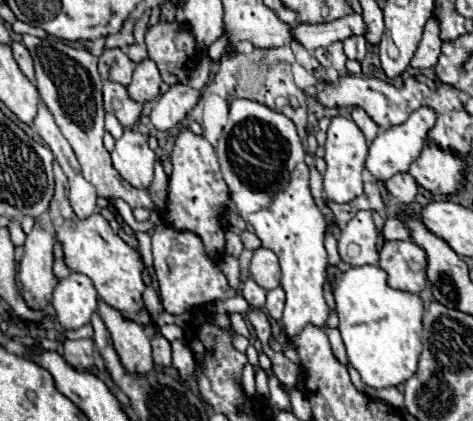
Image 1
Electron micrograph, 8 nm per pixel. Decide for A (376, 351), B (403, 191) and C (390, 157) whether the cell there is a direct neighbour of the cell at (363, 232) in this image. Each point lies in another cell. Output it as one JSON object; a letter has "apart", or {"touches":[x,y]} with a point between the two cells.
{"A":{"touches":[364,264]},"B":"apart","C":"apart"}

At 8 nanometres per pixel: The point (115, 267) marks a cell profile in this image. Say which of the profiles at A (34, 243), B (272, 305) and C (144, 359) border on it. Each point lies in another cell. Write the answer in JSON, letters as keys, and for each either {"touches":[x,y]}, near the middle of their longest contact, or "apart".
{"A":{"touches":[53,233]},"B":"apart","C":{"touches":[111,306]}}

